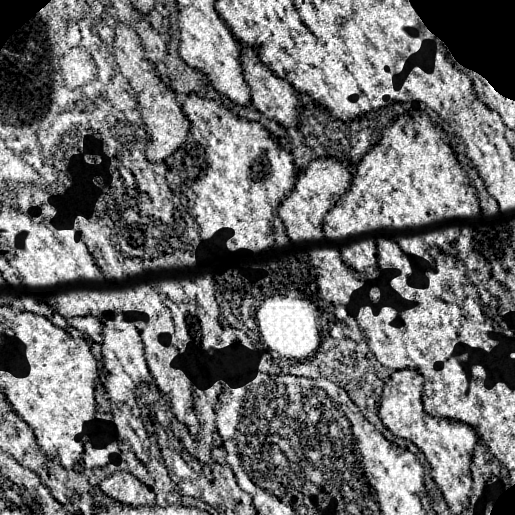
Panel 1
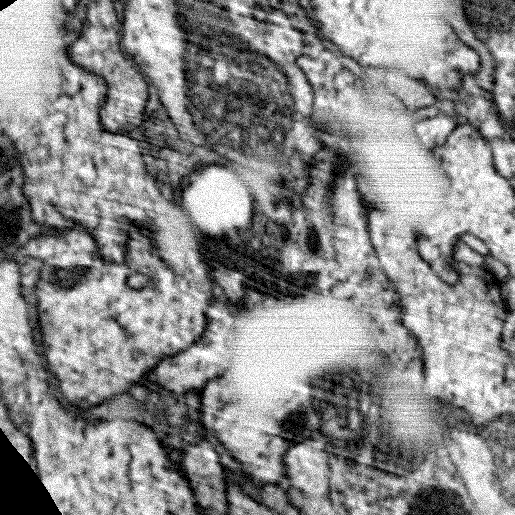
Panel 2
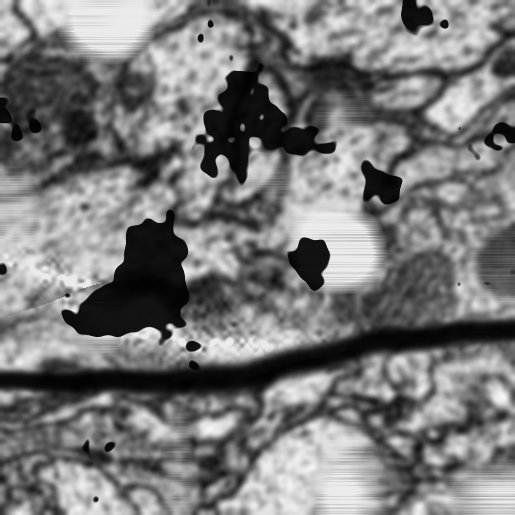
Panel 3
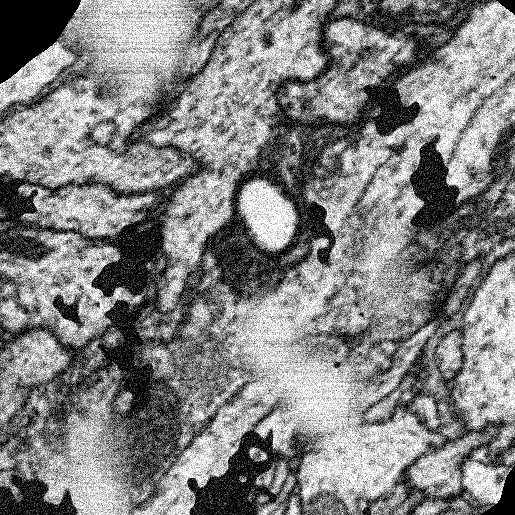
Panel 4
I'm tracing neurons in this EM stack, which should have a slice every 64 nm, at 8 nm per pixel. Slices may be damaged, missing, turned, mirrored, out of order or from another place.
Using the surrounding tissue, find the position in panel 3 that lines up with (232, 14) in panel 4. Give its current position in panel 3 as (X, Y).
(42, 178)

